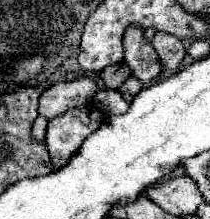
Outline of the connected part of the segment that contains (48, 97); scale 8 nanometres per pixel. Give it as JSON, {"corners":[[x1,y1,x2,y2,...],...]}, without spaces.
{"corners":[[82,76,74,82,60,82,42,92,38,112,40,112,40,116,52,120,54,116,62,116,62,112,66,112,74,106,92,102,94,94,96,94,94,78]]}

